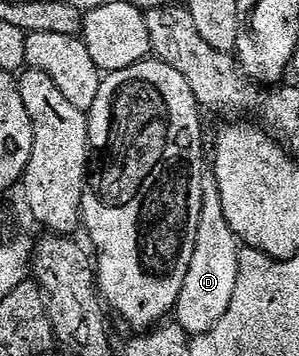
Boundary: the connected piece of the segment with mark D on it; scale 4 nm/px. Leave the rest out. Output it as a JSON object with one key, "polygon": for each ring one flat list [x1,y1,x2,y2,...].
{"polygon":[[211,172,201,180,201,212,197,212,197,232,193,236,193,253,189,256,189,268,185,268,185,280,181,280,181,292,173,307,174,321,189,336,203,334,229,308,229,296,233,296,233,284,237,284,237,256,241,243,225,220,217,180]]}

